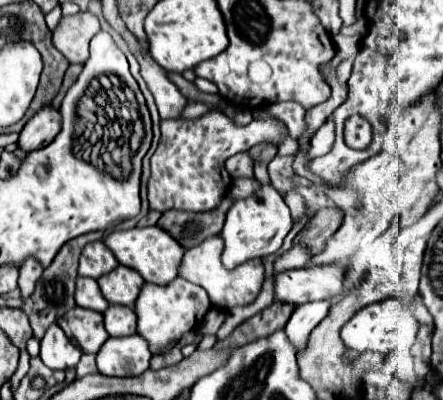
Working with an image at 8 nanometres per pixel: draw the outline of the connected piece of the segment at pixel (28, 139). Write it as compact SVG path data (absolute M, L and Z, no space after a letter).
M45 106L37 112L37 116L33 116L25 124L17 144L21 150L33 152L51 144L53 138L59 134L59 130L61 130L61 114L51 106Z

